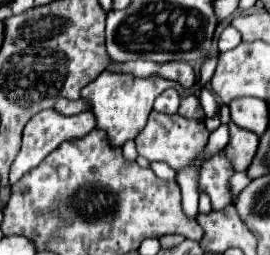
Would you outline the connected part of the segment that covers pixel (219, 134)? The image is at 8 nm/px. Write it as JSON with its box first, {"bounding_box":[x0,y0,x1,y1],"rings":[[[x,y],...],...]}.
{"bounding_box":[206,125,228,155],"rings":[[[220,125],[212,135],[210,135],[210,141],[206,145],[206,155],[214,155],[218,153],[220,149],[224,149],[228,143],[228,131],[226,131],[226,125]]]}

